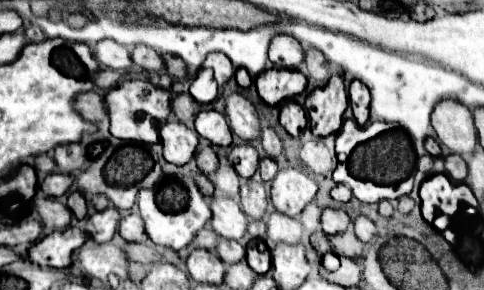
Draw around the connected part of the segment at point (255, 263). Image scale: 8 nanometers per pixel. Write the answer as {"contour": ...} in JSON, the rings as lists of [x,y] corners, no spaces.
{"contour":[[[252,240],[246,248],[246,262],[256,274],[266,274],[270,270],[270,252],[258,250],[258,240]]]}

